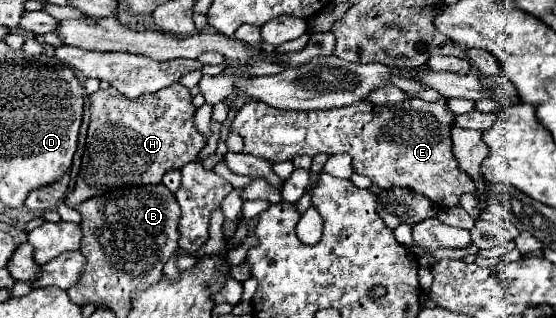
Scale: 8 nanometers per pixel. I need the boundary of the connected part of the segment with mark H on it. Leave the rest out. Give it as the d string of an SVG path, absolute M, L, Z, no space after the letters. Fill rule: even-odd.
M172 83L170 87L164 87L156 93L140 95L138 99L126 99L114 87L108 87L106 91L100 89L98 93L90 95L90 127L88 127L88 137L86 137L86 151L82 155L76 187L64 199L64 203L70 207L76 207L84 199L102 195L110 189L120 189L120 187L130 187L130 185L156 185L162 181L166 171L182 169L190 161L200 161L206 169L214 169L214 165L218 161L224 161L224 157L216 153L208 157L200 157L200 151L206 145L206 137L196 129L194 113L196 113L196 107L192 105L192 95L180 83Z

